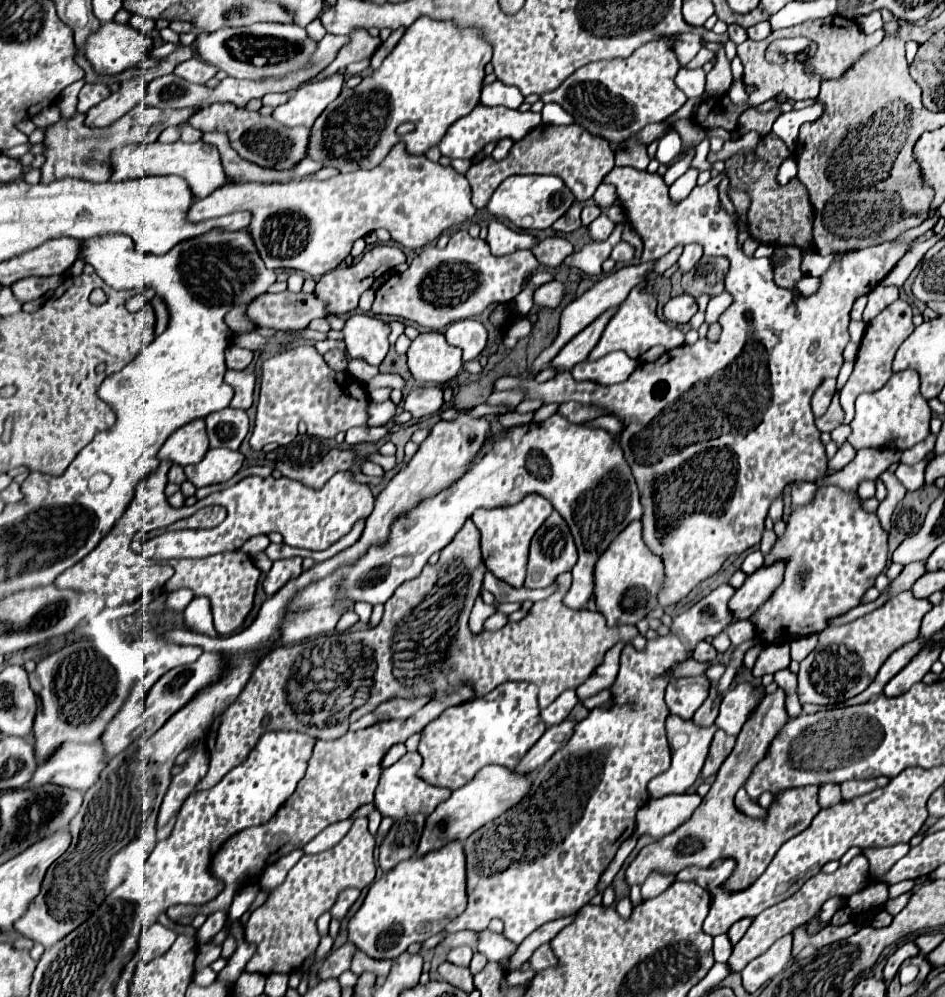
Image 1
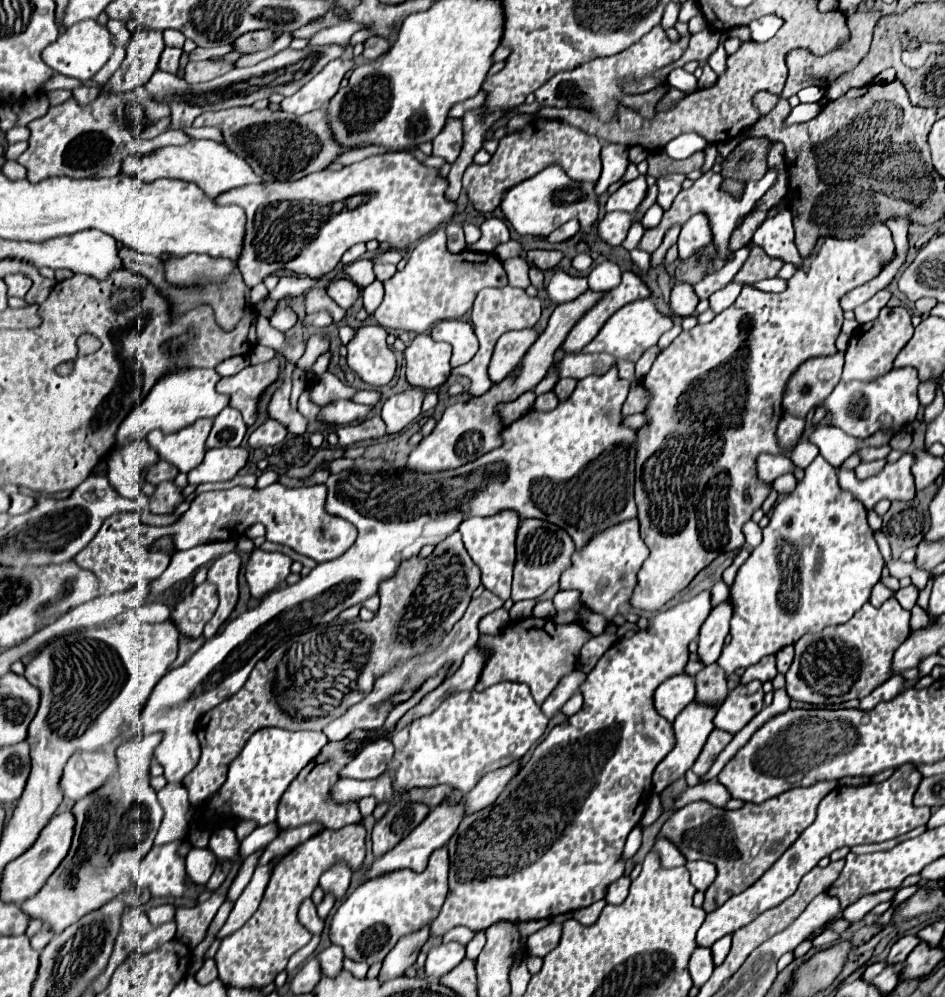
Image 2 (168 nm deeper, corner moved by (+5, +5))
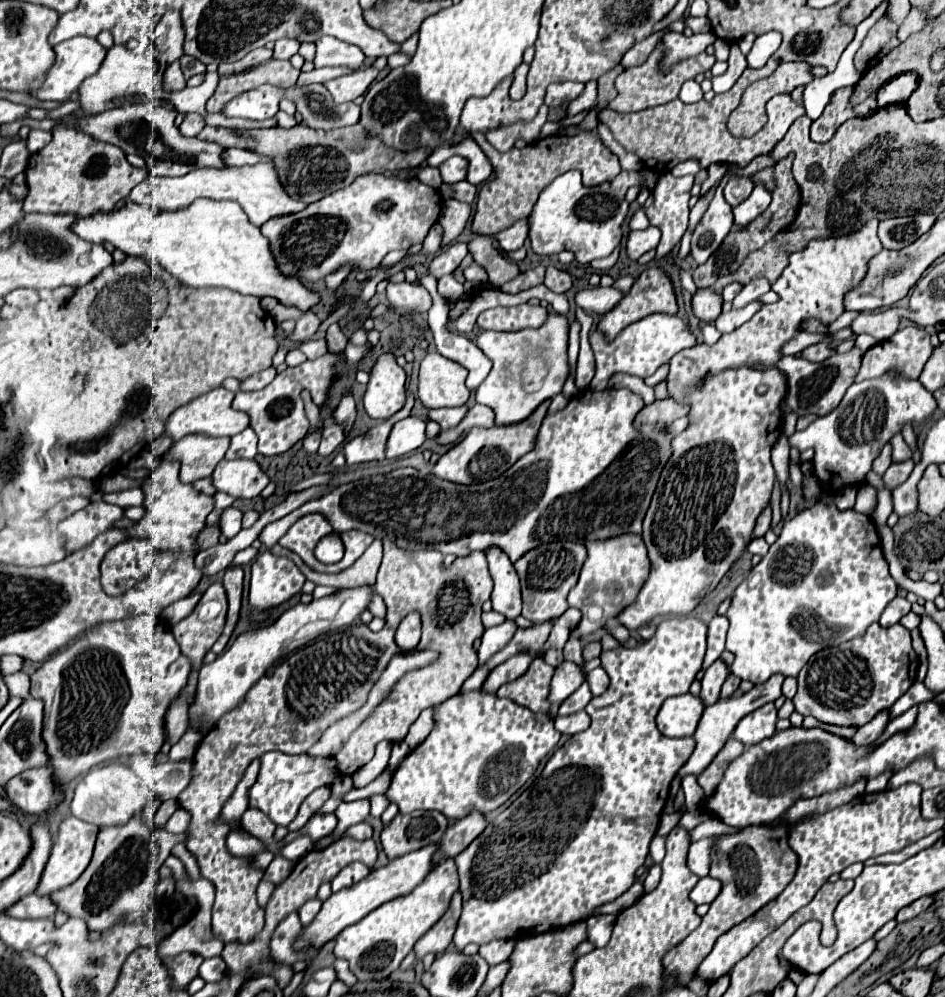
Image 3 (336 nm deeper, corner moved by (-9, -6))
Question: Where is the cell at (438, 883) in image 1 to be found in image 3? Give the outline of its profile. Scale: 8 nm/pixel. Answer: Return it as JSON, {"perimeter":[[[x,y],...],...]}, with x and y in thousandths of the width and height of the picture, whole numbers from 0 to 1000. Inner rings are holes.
{"perimeter":[[[472,862],[459,870],[455,878],[451,878],[451,882],[432,898],[402,908],[372,930],[366,930],[356,940],[353,958],[370,966],[370,974],[379,980],[379,984],[408,982],[423,970],[425,962],[436,954],[438,946],[470,918],[480,894],[485,894],[485,876],[480,862]]]}

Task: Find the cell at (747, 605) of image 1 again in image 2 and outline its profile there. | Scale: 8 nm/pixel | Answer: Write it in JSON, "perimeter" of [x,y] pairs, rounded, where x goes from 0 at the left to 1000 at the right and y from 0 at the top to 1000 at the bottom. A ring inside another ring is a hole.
{"perimeter":[[[766,602],[766,606],[760,606],[758,610],[753,610],[751,618],[747,620],[747,624],[741,630],[741,640],[739,640],[739,658],[741,662],[749,668],[753,664],[760,662],[762,654],[764,654],[764,646],[766,640],[772,632],[772,620],[777,614],[777,606],[775,602]]]}

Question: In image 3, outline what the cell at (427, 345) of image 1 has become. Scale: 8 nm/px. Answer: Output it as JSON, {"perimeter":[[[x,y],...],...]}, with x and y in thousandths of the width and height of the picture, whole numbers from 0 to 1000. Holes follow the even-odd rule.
{"perimeter":[[[453,354],[447,360],[444,366],[444,382],[442,382],[442,398],[449,404],[449,408],[453,410],[463,410],[463,408],[487,408],[495,402],[497,392],[493,390],[491,382],[493,382],[495,372],[491,368],[487,368],[485,364],[478,364],[476,360],[468,358],[466,354]]]}

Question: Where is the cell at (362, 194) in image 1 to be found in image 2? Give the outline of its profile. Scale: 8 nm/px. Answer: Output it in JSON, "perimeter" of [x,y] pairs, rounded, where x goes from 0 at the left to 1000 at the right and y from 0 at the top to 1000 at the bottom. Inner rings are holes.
{"perimeter":[[[428,150],[392,156],[356,173],[343,169],[317,181],[277,183],[258,189],[246,189],[246,193],[235,193],[226,201],[233,207],[250,205],[260,213],[260,235],[256,255],[252,259],[252,269],[262,289],[267,289],[292,271],[309,271],[311,275],[324,275],[328,279],[343,277],[360,263],[362,255],[379,243],[411,243],[419,251],[442,243],[459,229],[476,223],[483,217],[485,203],[472,201],[472,189],[474,179],[466,177],[461,169],[453,169],[442,162],[438,152]]]}

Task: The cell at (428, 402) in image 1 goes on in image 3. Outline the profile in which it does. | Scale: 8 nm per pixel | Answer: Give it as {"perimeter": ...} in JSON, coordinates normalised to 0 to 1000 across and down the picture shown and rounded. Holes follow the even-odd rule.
{"perimeter":[[[430,418],[421,422],[408,444],[408,460],[419,460],[440,452],[451,442],[451,422],[440,418]]]}

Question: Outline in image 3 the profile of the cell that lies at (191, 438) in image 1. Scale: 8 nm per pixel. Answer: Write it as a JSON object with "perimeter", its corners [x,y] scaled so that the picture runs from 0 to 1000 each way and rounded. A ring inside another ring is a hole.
{"perimeter":[[[197,436],[195,440],[184,444],[178,456],[180,460],[190,462],[193,484],[205,484],[210,480],[224,476],[226,468],[237,460],[241,444],[241,438]]]}

